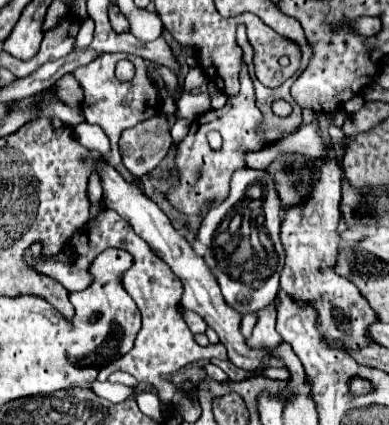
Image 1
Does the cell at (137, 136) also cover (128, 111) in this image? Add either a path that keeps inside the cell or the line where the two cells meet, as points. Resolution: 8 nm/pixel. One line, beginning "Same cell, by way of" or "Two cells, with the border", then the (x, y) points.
Two cells, with the border (121, 165), (122, 156), (119, 150), (121, 134), (126, 129), (135, 127), (138, 123), (146, 122), (148, 119), (157, 116), (157, 114), (161, 114)

